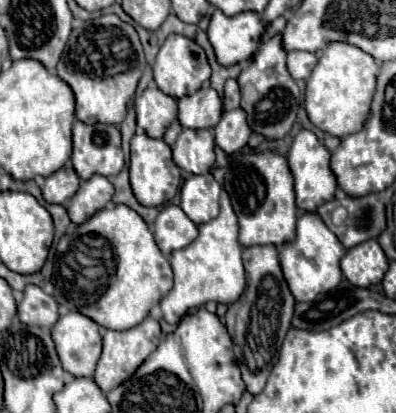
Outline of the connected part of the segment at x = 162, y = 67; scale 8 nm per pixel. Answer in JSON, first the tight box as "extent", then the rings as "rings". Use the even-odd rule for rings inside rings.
{"extent":[152,34,210,98],"rings":[[[170,34],[166,38],[164,46],[160,48],[156,56],[156,62],[152,64],[152,72],[154,72],[154,82],[158,84],[158,88],[172,98],[194,94],[210,78],[210,66],[208,66],[204,50],[194,40],[180,34]]]}

